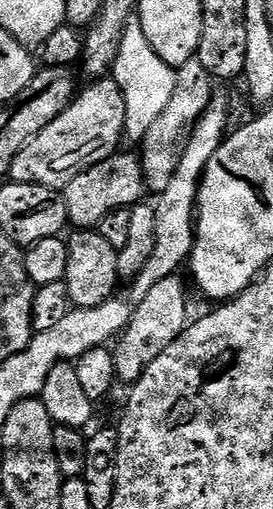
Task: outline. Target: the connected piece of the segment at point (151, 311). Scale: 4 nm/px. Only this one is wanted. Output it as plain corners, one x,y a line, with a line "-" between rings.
176,275
162,279
162,283
150,287
150,291
135,302
130,323
114,345
116,375
121,382
135,383
146,367
150,367
150,363
154,363
154,359
158,359
158,355
162,355
162,351
166,351
166,347
170,347
170,343
188,328
188,293
180,279

